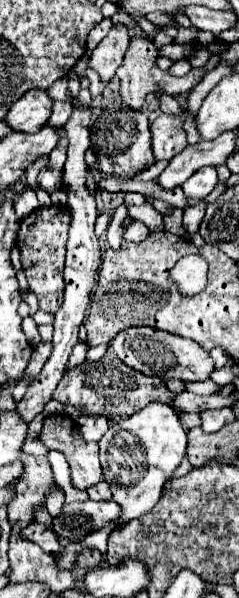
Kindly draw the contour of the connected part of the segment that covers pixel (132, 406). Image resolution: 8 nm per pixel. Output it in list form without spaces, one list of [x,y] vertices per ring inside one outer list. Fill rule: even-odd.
[[[112,349],[100,361],[84,361],[76,369],[66,369],[60,385],[56,387],[54,399],[64,405],[78,407],[84,415],[104,415],[112,423],[120,423],[136,411],[144,409],[148,403],[168,403],[172,405],[174,393],[168,391],[164,381],[158,377],[146,377],[140,371],[122,363]]]

